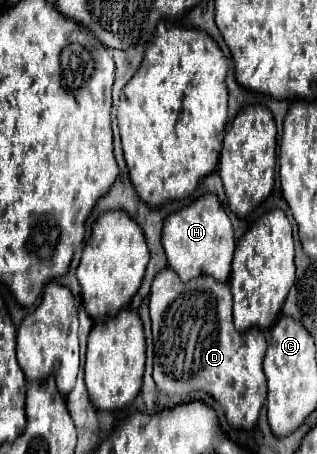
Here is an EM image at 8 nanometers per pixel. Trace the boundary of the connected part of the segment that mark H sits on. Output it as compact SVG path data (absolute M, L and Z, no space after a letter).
M204 193L180 211L170 213L162 225L162 245L168 265L176 269L182 281L190 281L192 277L200 275L210 275L216 281L228 281L236 243L230 219L222 209L216 193Z

